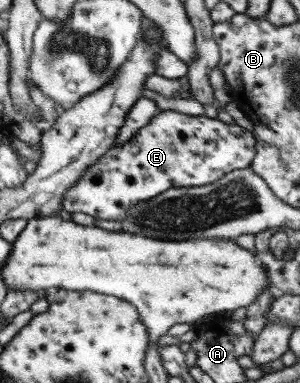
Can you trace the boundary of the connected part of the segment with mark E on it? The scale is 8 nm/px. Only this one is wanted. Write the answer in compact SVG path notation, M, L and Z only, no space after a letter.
M160 110L125 145L113 145L101 159L95 161L95 165L87 167L81 179L63 193L61 207L70 213L86 213L105 221L123 221L133 205L153 199L168 189L206 186L230 171L250 167L256 154L256 143L253 133L238 124L228 125L205 114L193 117L179 111Z

